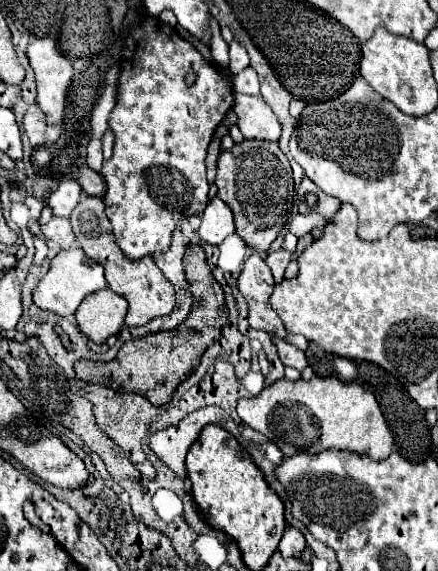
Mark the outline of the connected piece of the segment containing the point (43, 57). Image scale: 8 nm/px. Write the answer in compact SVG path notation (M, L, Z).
M37 37L37 39L31 39L29 43L29 49L27 49L27 57L29 57L29 63L31 67L35 69L35 77L37 77L37 103L39 107L43 109L43 113L47 115L47 123L53 125L53 123L61 123L63 121L63 109L65 109L65 103L59 103L57 101L57 85L61 85L61 89L65 87L67 91L67 85L71 83L73 79L73 61L69 57L65 57L57 45L55 39L49 39L49 37Z

